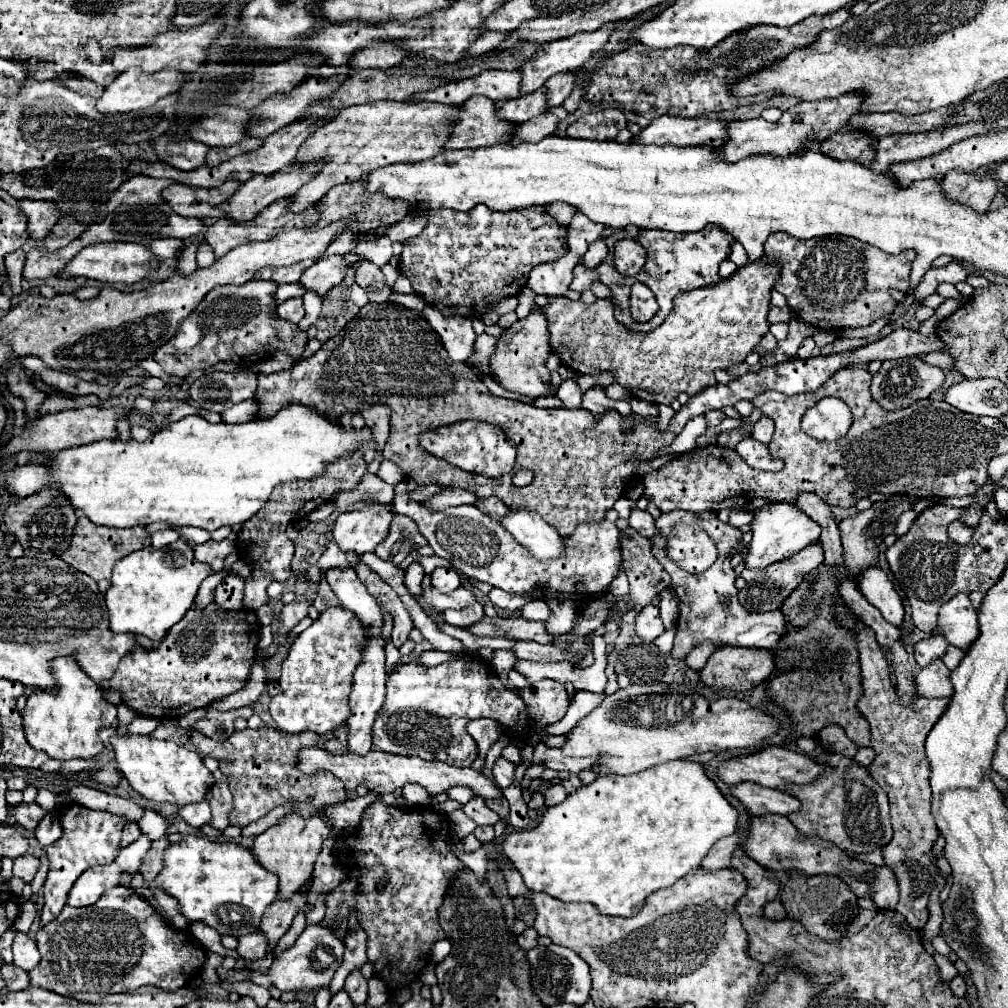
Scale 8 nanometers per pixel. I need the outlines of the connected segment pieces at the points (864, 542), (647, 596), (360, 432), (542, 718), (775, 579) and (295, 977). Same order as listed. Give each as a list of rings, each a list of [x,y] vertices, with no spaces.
[[[891,494],[883,502],[873,502],[873,506],[869,510],[857,512],[855,516],[843,518],[839,522],[839,532],[841,532],[841,542],[843,542],[843,554],[845,554],[845,576],[855,578],[863,568],[869,568],[869,566],[877,564],[879,544],[883,542],[885,536],[889,536],[889,534],[895,532],[897,518],[903,512],[913,510],[913,506],[915,506],[913,498],[909,498],[905,494]]]
[[[633,528],[621,532],[621,556],[629,578],[629,598],[633,606],[647,606],[663,592],[671,578],[651,552],[651,540],[639,536]]]
[[[287,404],[267,420],[257,418],[243,424],[211,424],[201,416],[185,416],[179,422],[171,422],[145,442],[123,442],[117,438],[61,450],[55,454],[55,460],[51,460],[51,472],[45,466],[17,466],[5,476],[5,488],[13,496],[23,498],[39,492],[45,484],[57,484],[71,504],[75,504],[79,514],[99,526],[133,528],[151,522],[167,522],[173,526],[197,526],[213,532],[221,526],[239,526],[255,516],[269,500],[275,486],[321,476],[329,464],[355,452],[363,452],[365,446],[373,450],[377,448],[373,432],[367,426],[347,428],[341,422],[333,422],[329,416],[323,416],[317,408]]]
[[[541,680],[535,686],[527,686],[519,694],[527,708],[531,708],[531,716],[535,716],[537,726],[547,726],[559,722],[569,706],[567,692],[557,680]]]
[[[817,542],[809,544],[807,548],[799,550],[795,556],[791,556],[787,560],[781,560],[781,562],[775,562],[775,564],[767,566],[765,570],[759,570],[755,574],[755,578],[749,580],[743,590],[739,590],[739,602],[749,612],[771,612],[771,610],[779,610],[781,604],[783,604],[783,600],[787,600],[787,596],[791,596],[791,592],[799,586],[799,578],[803,578],[811,570],[819,568],[821,564],[823,564],[823,546],[817,544]]]
[[[321,922],[309,924],[309,926],[305,926],[305,930],[297,938],[297,942],[289,950],[285,950],[271,964],[271,968],[269,968],[267,974],[263,974],[263,972],[251,972],[251,982],[259,984],[259,986],[265,986],[265,988],[277,986],[281,992],[321,988],[321,986],[327,986],[331,982],[335,970],[341,964],[341,958],[343,958],[343,942],[337,938],[335,928],[323,926]]]

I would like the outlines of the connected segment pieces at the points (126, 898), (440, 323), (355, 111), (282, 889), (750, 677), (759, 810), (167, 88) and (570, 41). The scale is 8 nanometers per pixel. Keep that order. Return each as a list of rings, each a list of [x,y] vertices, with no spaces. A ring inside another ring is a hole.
[[[115,886],[107,890],[93,906],[65,906],[55,922],[37,930],[35,938],[41,952],[41,962],[35,970],[29,972],[31,986],[87,1002],[97,1002],[115,992],[133,992],[145,984],[167,988],[167,992],[171,988],[181,988],[201,974],[201,966],[207,960],[203,944],[189,930],[169,926],[163,916],[129,886]]]
[[[431,306],[423,310],[423,316],[427,316],[427,322],[435,328],[435,332],[439,332],[453,362],[465,362],[473,358],[477,334],[471,328],[469,316],[443,316]]]
[[[375,100],[361,106],[343,108],[337,118],[319,128],[299,150],[297,164],[323,160],[325,166],[295,194],[291,210],[301,212],[303,208],[319,202],[335,184],[359,180],[375,168],[395,162],[419,162],[437,156],[451,140],[453,126],[457,124],[461,110],[463,108],[459,104],[415,100]]]
[[[289,800],[287,806],[291,810],[279,820],[279,824],[259,834],[253,844],[253,854],[257,862],[261,862],[261,866],[265,866],[267,870],[279,876],[279,896],[291,896],[291,892],[297,892],[311,878],[313,864],[321,852],[321,846],[331,834],[331,826],[321,814],[303,818],[295,810],[295,800]]]
[[[721,646],[709,656],[705,668],[701,670],[701,680],[717,690],[729,688],[747,692],[771,676],[773,670],[775,658],[771,650]]]
[[[755,782],[731,786],[731,792],[745,804],[751,816],[765,816],[765,814],[787,816],[787,814],[801,810],[799,800],[795,800],[795,796],[791,796],[789,792],[765,788]]]
[[[129,70],[119,74],[97,100],[99,112],[133,112],[153,106],[159,98],[171,94],[181,86],[185,74],[177,70],[161,70],[145,74],[141,70]]]
[[[621,20],[621,22],[609,22],[609,24],[605,24],[603,28],[599,28],[595,32],[577,32],[577,34],[573,34],[569,38],[555,40],[555,42],[547,44],[543,50],[539,50],[531,60],[527,60],[521,66],[521,72],[523,72],[523,94],[541,88],[547,82],[547,78],[551,78],[553,74],[559,74],[559,72],[575,72],[575,70],[583,68],[593,58],[593,54],[597,54],[607,44],[609,36],[619,26],[623,26],[623,24],[625,24],[625,20]]]

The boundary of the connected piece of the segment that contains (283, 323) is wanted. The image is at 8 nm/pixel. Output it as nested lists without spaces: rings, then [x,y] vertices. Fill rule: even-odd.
[[[249,280],[241,286],[213,288],[199,302],[199,308],[183,320],[177,334],[155,352],[155,362],[167,374],[185,378],[193,370],[205,370],[205,362],[235,362],[241,368],[251,368],[275,352],[287,352],[293,358],[301,358],[307,346],[307,332],[277,314],[271,314],[271,310],[277,308],[273,298],[277,288],[279,284],[275,280]]]

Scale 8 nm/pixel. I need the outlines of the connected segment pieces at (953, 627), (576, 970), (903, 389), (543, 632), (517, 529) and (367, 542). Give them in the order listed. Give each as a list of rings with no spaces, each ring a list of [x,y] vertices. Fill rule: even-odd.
[[[957,594],[941,606],[937,630],[945,634],[949,644],[961,650],[967,650],[973,644],[973,640],[979,636],[979,626],[977,612],[967,594]]]
[[[551,944],[531,948],[525,952],[525,956],[531,966],[531,988],[545,1006],[555,1006],[559,1002],[583,1006],[587,1002],[591,990],[591,976],[589,976],[589,964],[583,962],[579,954],[575,954],[565,946]]]
[[[903,358],[903,360],[885,360],[881,370],[873,374],[871,394],[873,398],[887,410],[899,410],[903,406],[911,406],[917,400],[929,398],[935,390],[939,390],[945,382],[945,372],[937,366],[923,362],[921,358]]]
[[[483,616],[479,624],[469,628],[475,636],[505,636],[513,640],[533,640],[539,644],[551,644],[555,636],[549,634],[545,622],[525,620],[519,616]]]
[[[513,510],[501,520],[503,528],[535,558],[555,560],[565,556],[565,542],[555,528],[545,524],[539,514]]]
[[[379,502],[365,504],[361,510],[343,512],[333,526],[333,540],[337,540],[343,552],[373,552],[387,538],[391,518],[391,506]]]

